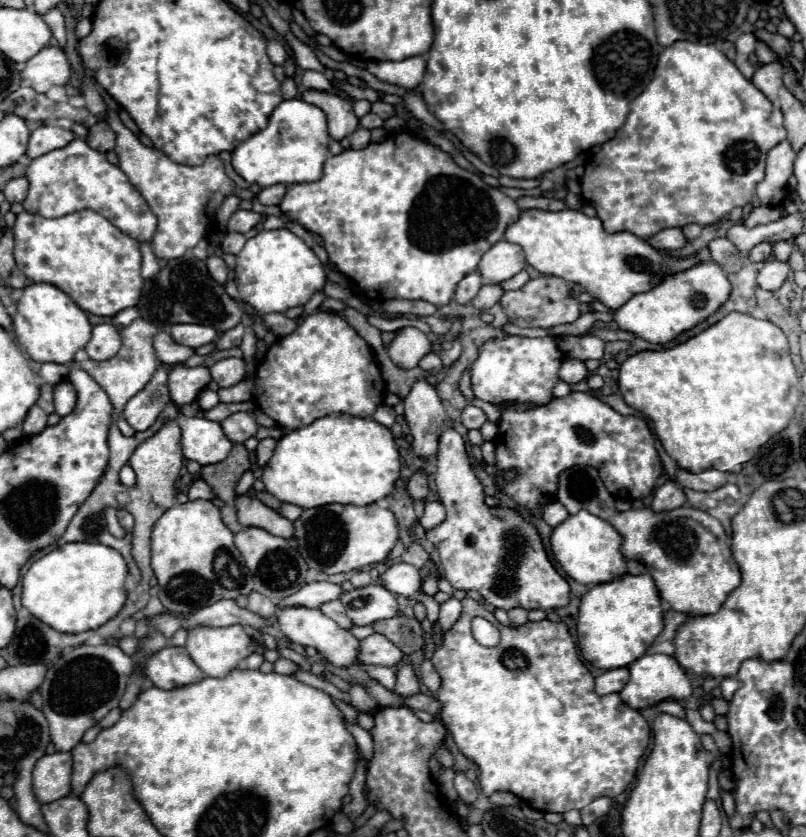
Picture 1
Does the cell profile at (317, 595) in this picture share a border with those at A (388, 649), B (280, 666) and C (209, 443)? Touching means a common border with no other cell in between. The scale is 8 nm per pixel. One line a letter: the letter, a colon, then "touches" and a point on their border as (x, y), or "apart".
A: apart
B: apart
C: apart

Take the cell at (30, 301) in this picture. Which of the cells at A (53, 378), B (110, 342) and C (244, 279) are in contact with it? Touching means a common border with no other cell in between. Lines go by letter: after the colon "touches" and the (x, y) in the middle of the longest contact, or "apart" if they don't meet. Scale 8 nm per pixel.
A: touches (52, 361)
B: touches (89, 338)
C: apart

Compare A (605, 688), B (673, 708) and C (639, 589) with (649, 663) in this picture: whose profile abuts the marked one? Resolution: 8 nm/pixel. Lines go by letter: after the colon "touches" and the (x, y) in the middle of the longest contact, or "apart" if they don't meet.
A: touches (627, 680)
B: touches (666, 699)
C: touches (637, 658)

